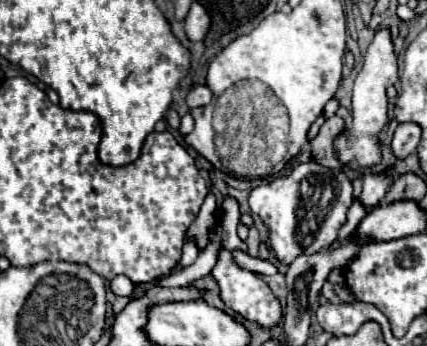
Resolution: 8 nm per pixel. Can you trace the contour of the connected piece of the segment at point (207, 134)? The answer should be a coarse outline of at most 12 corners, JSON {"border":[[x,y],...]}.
{"border":[[212,108],[192,110],[194,130],[184,142],[202,154],[212,166],[223,170],[214,150]]}

